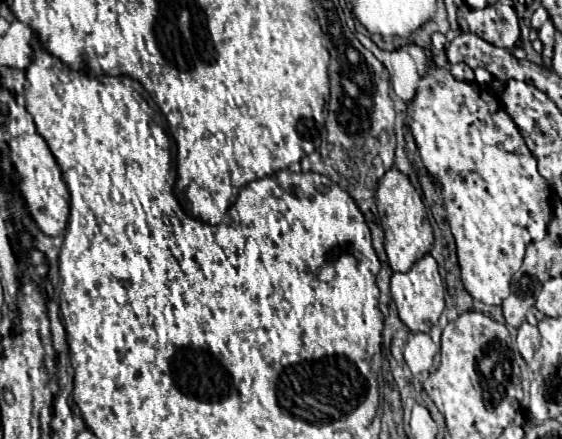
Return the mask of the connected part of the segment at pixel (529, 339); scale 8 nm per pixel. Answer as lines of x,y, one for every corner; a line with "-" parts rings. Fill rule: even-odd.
523,321
521,327
517,329
517,347
519,347
521,357
525,361
531,361
533,353
539,347
539,329
533,327
533,325
529,325
527,321

